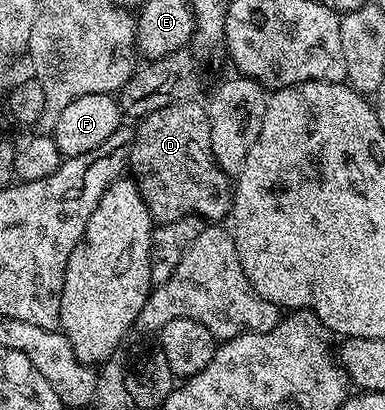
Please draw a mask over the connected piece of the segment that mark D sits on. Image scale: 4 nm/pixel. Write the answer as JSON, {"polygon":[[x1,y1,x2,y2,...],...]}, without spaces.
{"polygon":[[198,101,164,105,164,109,156,109,156,113,144,116,133,128,128,163,132,171,134,167,133,178,142,190,146,208,150,210,150,218,155,224,171,223,187,217,222,221,222,218,225,220,229,216,232,206,232,179,224,173,224,169,220,169,220,165,216,165,216,157,212,153,210,113]]}

